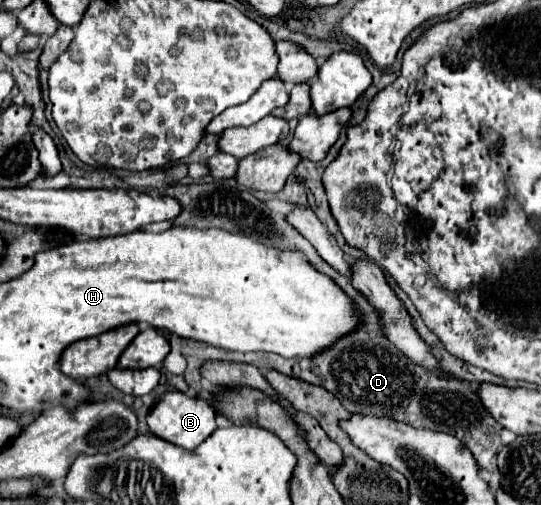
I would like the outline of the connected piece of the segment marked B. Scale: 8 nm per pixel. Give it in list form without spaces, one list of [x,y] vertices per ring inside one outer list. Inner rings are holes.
[[[169,390],[159,396],[155,410],[151,408],[151,412],[147,414],[147,424],[155,436],[169,440],[185,450],[197,448],[197,444],[201,444],[217,428],[215,410],[209,406],[207,400],[203,400],[201,396],[189,396],[189,394],[177,392],[177,390]]]

